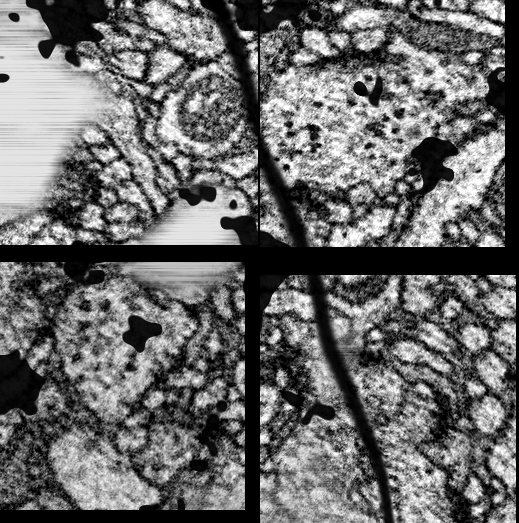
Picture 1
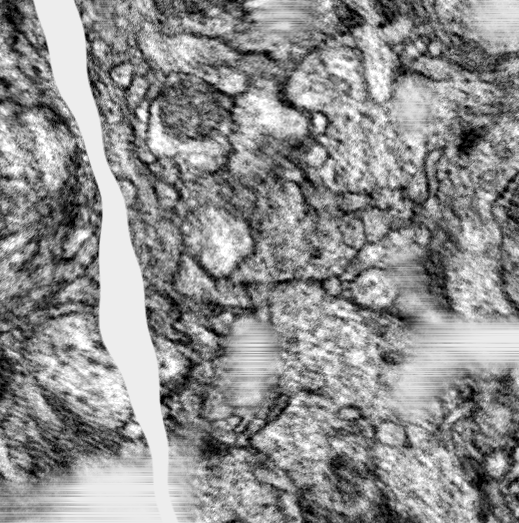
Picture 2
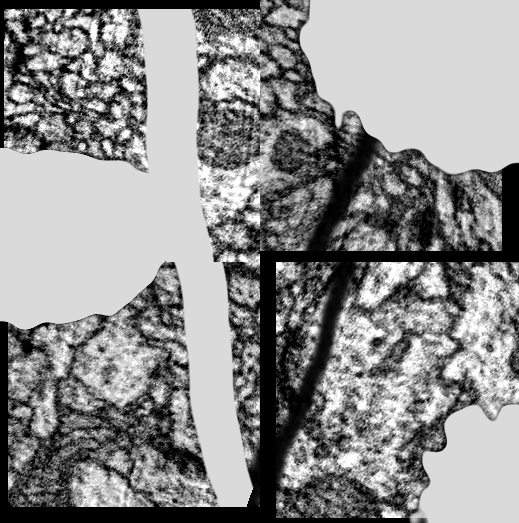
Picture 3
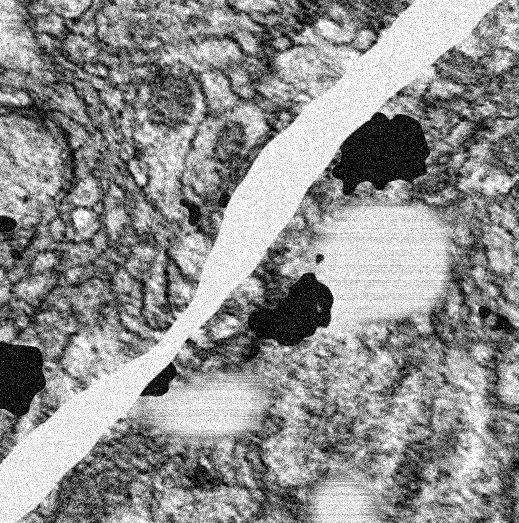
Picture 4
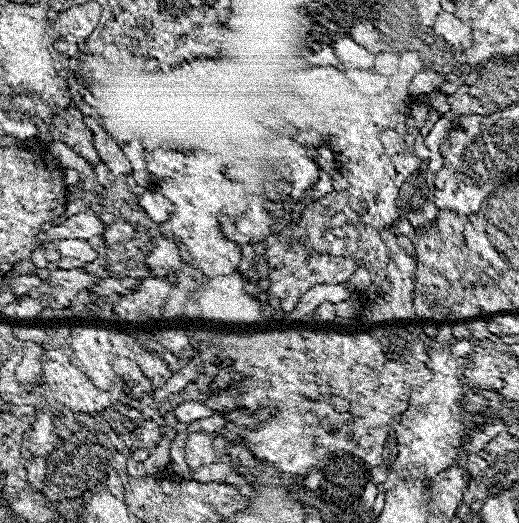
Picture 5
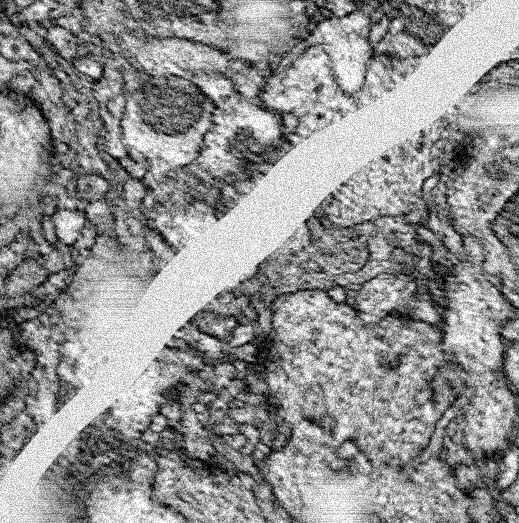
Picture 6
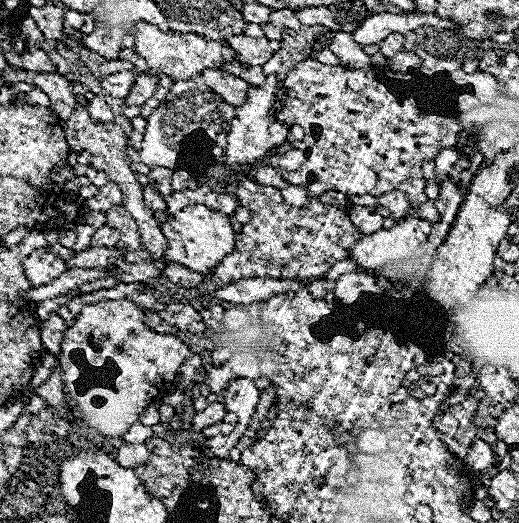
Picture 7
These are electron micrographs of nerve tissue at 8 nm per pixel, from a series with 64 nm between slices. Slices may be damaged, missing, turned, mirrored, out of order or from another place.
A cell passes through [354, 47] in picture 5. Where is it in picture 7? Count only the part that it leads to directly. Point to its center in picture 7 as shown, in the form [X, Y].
[377, 27]

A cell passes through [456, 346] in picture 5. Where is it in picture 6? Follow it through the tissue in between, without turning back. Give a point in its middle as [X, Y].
[518, 331]

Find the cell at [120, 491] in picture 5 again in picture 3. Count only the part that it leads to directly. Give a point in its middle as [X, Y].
[118, 461]

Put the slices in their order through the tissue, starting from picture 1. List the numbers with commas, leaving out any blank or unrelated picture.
1, 7, 2, 6, 3, 4, 5

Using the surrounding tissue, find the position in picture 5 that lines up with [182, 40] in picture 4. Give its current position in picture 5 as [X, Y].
[175, 60]

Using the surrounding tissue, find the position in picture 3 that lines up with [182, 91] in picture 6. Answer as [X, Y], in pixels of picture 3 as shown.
[243, 114]

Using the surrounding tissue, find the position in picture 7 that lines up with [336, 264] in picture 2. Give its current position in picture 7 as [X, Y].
[322, 262]

